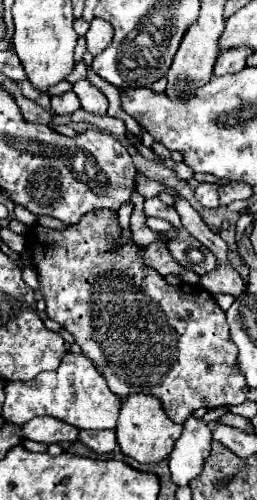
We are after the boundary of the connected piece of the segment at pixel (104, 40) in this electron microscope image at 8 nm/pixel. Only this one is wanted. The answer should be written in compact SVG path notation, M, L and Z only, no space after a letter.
M94 18L94 20L90 22L90 30L86 32L88 50L90 50L92 54L100 54L100 52L112 42L112 36L114 36L112 24Z

